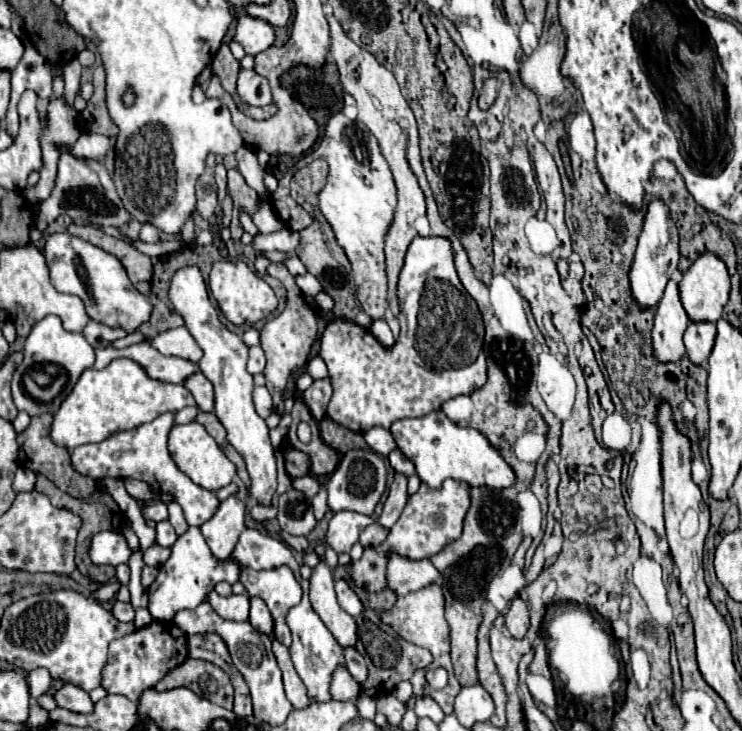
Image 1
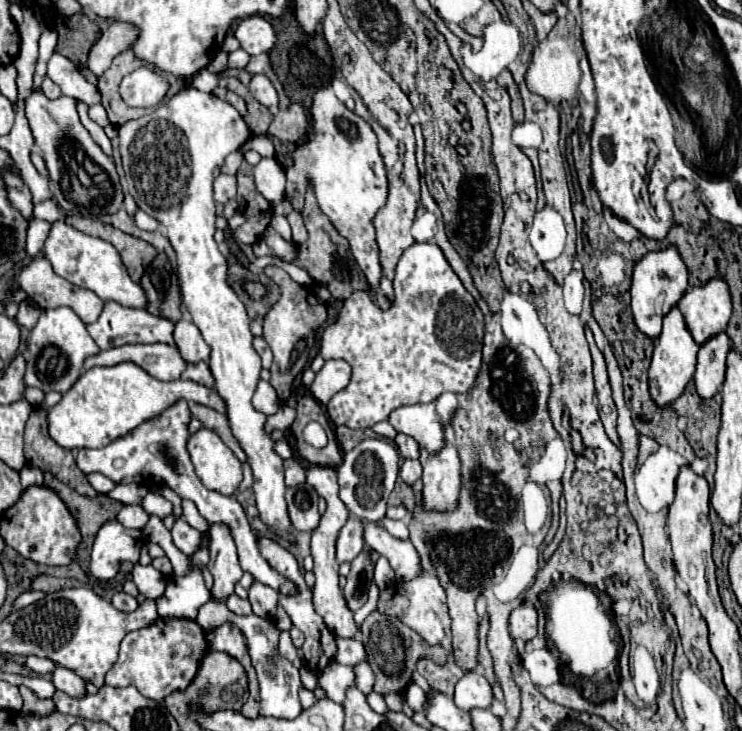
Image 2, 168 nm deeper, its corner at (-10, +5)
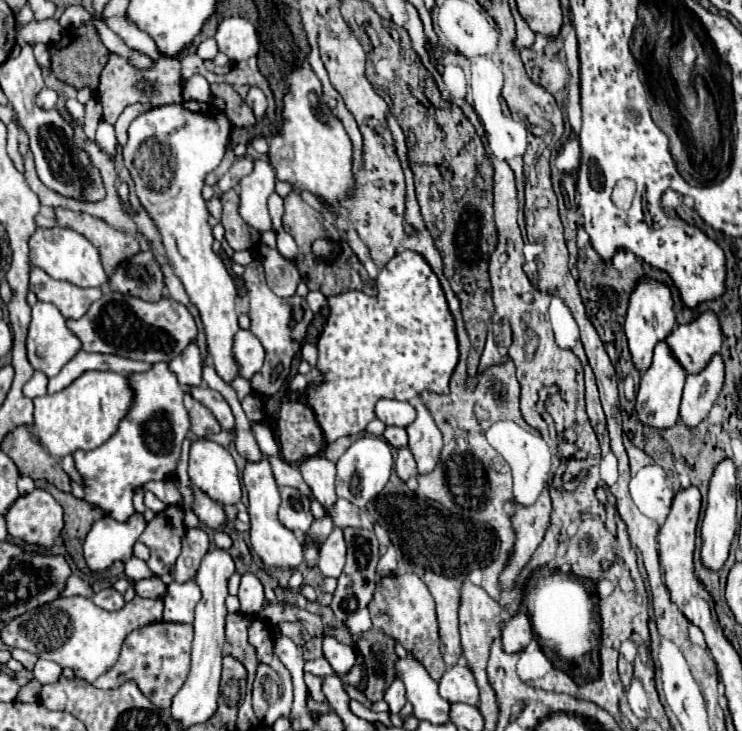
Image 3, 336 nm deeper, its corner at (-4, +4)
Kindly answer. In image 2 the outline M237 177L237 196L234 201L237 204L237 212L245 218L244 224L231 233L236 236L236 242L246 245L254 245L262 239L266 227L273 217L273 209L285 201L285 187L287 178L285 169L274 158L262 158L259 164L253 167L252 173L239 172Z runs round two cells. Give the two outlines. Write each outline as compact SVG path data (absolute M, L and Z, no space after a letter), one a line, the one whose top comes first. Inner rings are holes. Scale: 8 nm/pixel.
M262 158L252 173L258 192L275 208L285 201L285 169L274 158Z
M239 172L237 177L237 212L245 218L244 224L231 233L236 236L236 242L254 245L262 239L266 227L273 217L273 207L270 202L258 192L252 174Z

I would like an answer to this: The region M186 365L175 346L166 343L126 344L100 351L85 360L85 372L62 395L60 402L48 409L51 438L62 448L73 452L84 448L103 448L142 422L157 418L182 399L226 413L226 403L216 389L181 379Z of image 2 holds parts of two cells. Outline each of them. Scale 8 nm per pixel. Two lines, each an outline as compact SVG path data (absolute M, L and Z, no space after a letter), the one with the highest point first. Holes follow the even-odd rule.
M155 343L126 344L100 351L99 354L85 360L84 368L89 370L94 367L110 367L128 361L138 364L150 376L160 381L181 379L187 365L175 346Z
M129 361L110 367L94 367L85 370L74 386L62 395L60 402L48 409L48 431L59 446L73 452L103 448L142 422L157 418L182 399L226 413L226 403L216 389L206 388L193 380L156 380L138 364Z

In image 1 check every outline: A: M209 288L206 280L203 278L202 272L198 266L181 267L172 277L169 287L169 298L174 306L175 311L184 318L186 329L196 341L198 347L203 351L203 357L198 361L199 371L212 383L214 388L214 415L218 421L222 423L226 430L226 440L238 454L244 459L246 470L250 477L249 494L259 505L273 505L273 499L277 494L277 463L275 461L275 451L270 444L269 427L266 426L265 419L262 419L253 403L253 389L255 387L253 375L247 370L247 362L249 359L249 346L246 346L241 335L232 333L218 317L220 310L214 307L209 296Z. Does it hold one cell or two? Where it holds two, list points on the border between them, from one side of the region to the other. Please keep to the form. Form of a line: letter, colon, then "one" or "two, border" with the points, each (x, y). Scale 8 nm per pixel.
A: one

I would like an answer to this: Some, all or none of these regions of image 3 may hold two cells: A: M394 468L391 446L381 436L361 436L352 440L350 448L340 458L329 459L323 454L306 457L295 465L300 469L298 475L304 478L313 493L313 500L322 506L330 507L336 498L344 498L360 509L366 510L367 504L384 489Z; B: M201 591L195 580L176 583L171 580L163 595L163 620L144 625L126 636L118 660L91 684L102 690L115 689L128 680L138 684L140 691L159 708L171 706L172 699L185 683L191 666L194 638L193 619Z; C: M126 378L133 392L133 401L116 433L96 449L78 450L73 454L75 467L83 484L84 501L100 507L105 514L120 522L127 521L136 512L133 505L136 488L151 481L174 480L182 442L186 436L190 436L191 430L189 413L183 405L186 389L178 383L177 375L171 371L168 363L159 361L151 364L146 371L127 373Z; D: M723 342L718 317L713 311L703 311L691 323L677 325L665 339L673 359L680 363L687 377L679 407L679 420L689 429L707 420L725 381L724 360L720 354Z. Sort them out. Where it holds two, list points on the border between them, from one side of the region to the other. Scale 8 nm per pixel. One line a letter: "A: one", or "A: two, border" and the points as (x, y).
A: two, border (335, 461), (334, 490), (337, 497)
B: two, border (162, 620), (177, 622), (192, 624)
C: one
D: two, border (719, 353), (698, 373), (687, 375)

